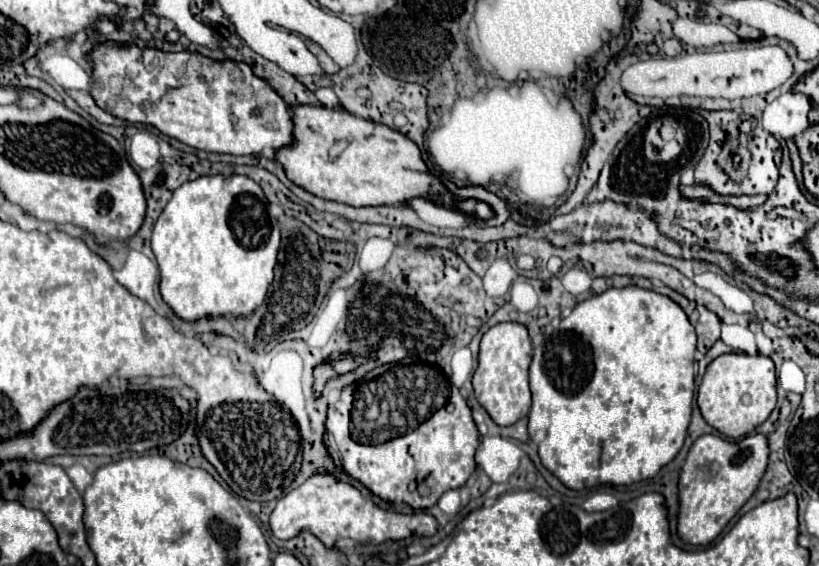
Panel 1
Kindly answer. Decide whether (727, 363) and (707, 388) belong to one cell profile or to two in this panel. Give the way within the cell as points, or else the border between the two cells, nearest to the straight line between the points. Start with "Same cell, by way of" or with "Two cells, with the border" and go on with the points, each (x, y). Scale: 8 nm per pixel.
Same cell, by way of (719, 378)

